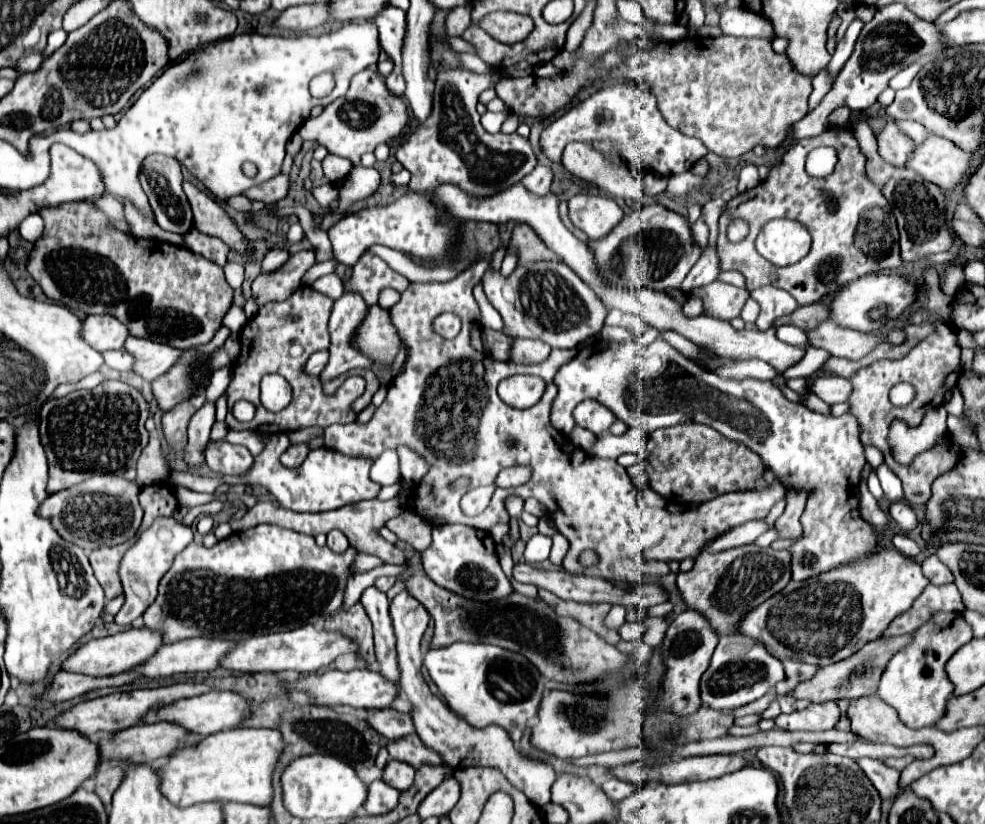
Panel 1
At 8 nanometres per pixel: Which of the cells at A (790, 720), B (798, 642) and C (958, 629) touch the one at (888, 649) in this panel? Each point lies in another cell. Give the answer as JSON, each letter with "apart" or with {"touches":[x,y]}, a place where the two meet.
{"A":{"touches":[821,701]},"B":{"touches":[852,654]},"C":{"touches":[889,660]}}

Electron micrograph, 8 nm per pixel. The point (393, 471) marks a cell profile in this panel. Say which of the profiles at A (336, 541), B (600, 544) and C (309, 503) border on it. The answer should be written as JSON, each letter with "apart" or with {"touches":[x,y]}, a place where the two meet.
{"A":"apart","B":{"touches":[383,451]},"C":{"touches":[370,475]}}

